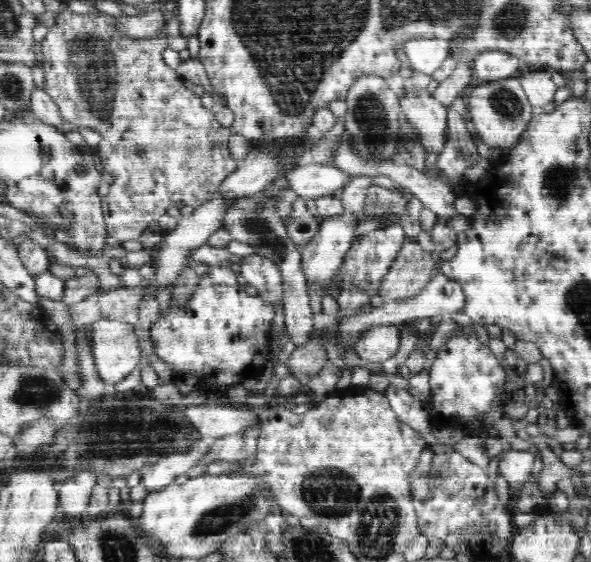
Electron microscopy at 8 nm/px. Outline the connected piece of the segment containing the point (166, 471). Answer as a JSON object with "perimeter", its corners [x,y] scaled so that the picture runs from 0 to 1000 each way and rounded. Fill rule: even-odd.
{"perimeter":[[[342,783],[335,786],[328,797],[328,808],[288,808],[281,815],[271,815],[264,826],[240,833],[244,847],[240,858],[250,872],[264,872],[264,868],[277,868],[294,859],[298,849],[305,845],[318,845],[328,835],[335,819],[342,817],[349,806],[355,802],[357,783]]]}

